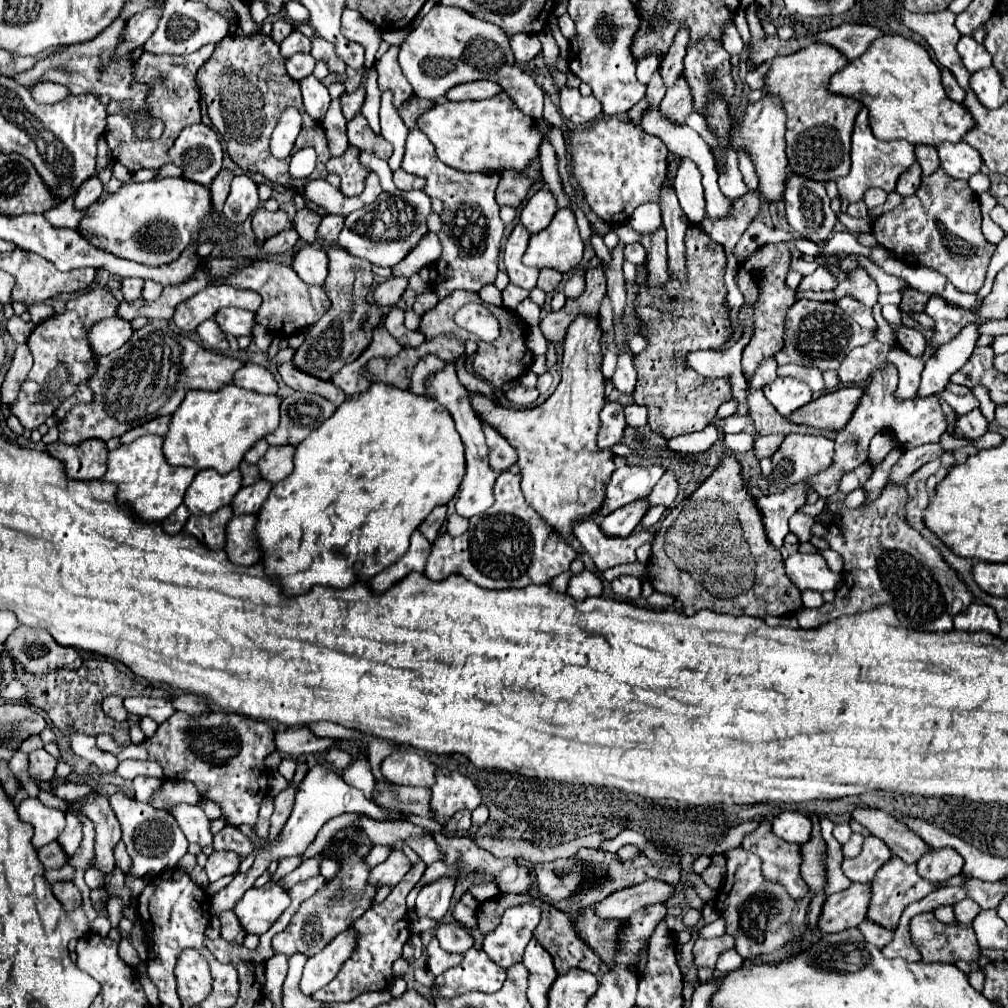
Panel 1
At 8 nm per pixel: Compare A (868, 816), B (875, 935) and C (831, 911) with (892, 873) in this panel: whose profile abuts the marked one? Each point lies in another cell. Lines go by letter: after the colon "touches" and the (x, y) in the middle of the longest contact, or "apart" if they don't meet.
A: touches (904, 861)
B: touches (879, 925)
C: touches (869, 901)

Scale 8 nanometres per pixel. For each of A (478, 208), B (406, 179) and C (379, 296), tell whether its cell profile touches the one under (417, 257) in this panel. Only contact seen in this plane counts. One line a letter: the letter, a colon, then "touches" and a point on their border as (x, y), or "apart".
A: touches (441, 246)
B: apart
C: touches (399, 276)

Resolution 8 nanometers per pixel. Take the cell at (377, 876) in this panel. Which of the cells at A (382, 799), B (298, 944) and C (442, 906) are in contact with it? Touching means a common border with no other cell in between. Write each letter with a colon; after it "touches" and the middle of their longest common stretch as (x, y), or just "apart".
A: apart
B: touches (368, 883)
C: apart

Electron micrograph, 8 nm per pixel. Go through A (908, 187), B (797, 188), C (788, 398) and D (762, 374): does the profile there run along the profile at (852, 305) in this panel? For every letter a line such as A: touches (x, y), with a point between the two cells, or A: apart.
A: apart
B: apart
C: apart
D: apart

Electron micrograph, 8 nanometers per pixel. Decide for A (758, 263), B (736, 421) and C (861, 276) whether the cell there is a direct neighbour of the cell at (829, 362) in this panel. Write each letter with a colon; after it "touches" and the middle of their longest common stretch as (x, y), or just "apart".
A: touches (784, 327)
B: apart
C: touches (818, 299)

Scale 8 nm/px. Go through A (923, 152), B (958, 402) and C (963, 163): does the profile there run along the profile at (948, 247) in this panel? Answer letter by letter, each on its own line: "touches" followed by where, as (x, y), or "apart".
A: touches (932, 172)
B: apart
C: touches (952, 177)

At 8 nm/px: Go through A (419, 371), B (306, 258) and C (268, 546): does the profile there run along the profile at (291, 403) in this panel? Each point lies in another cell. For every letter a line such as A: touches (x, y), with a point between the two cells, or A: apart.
A: apart
B: apart
C: touches (317, 427)

